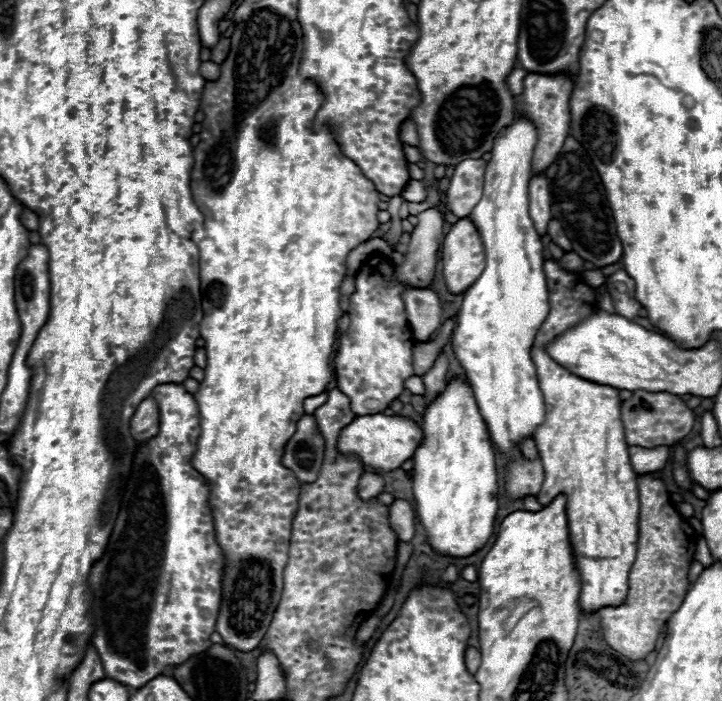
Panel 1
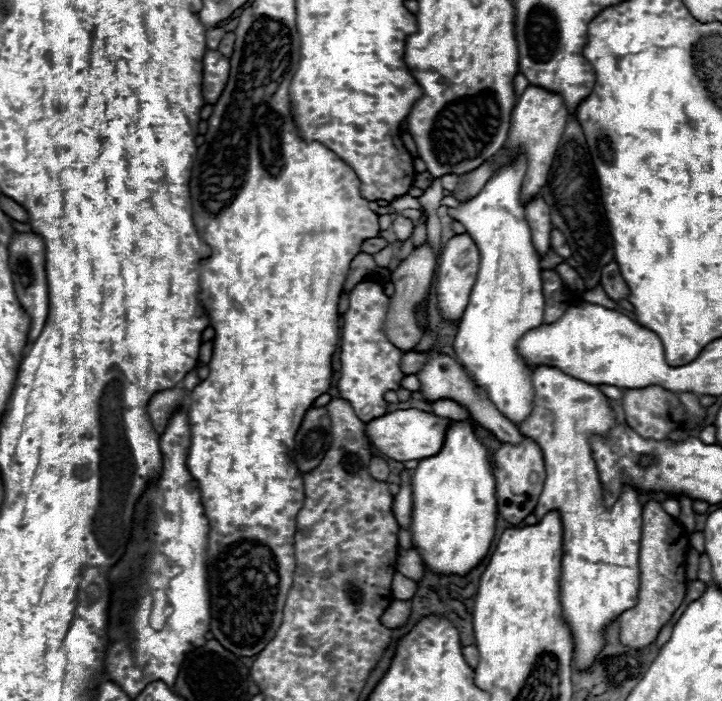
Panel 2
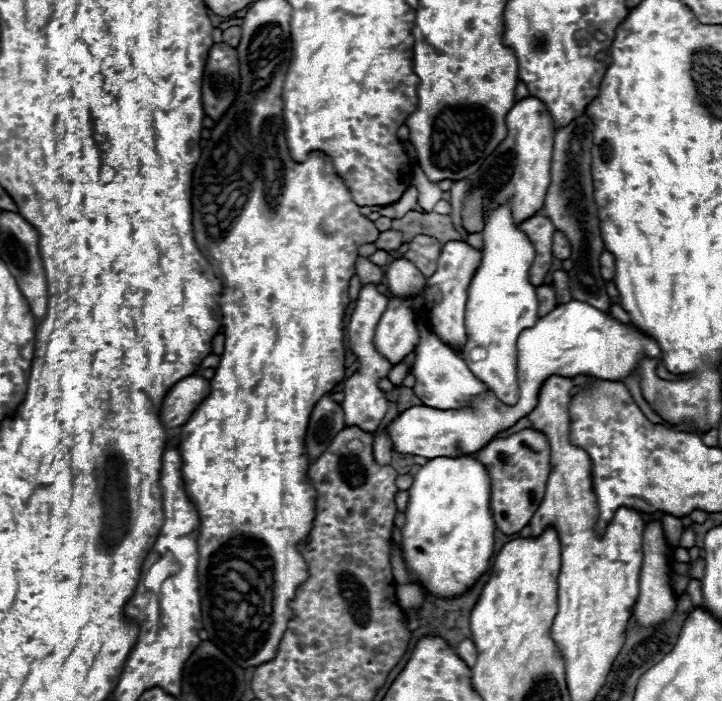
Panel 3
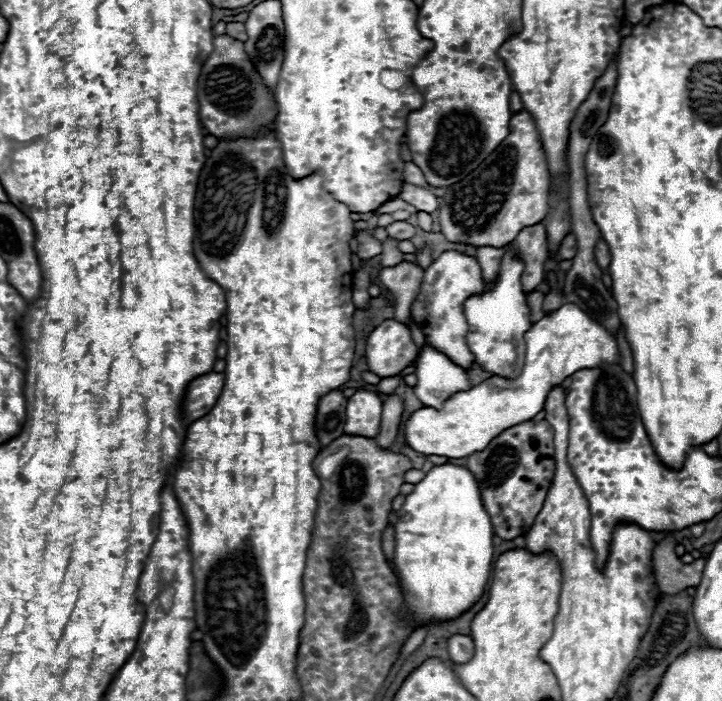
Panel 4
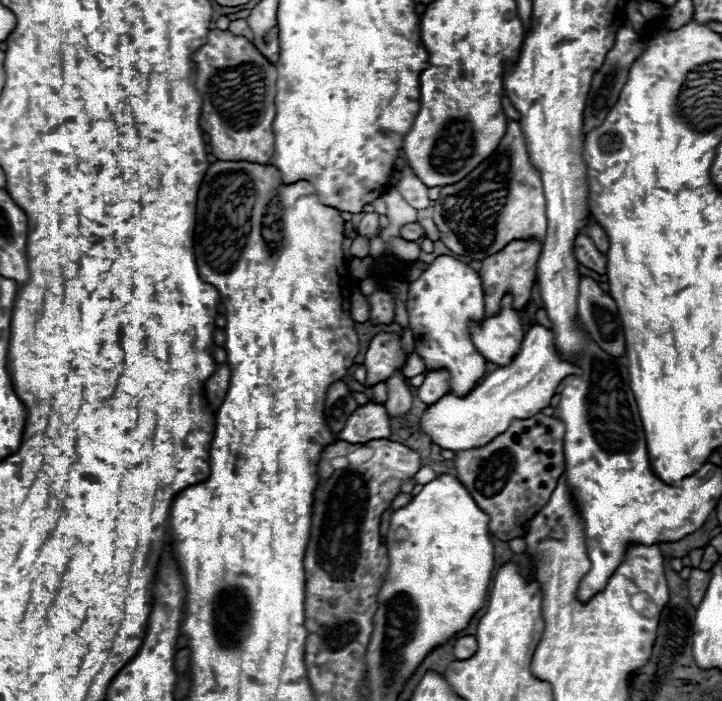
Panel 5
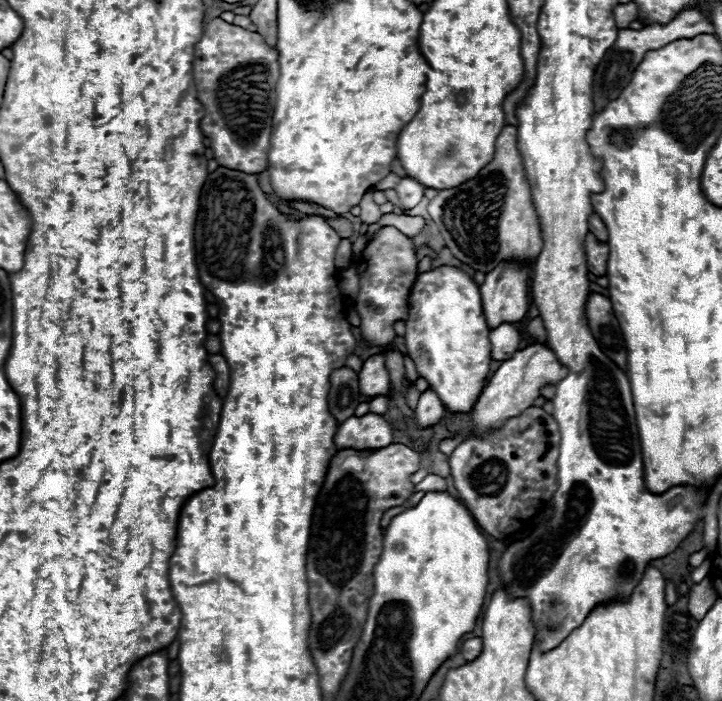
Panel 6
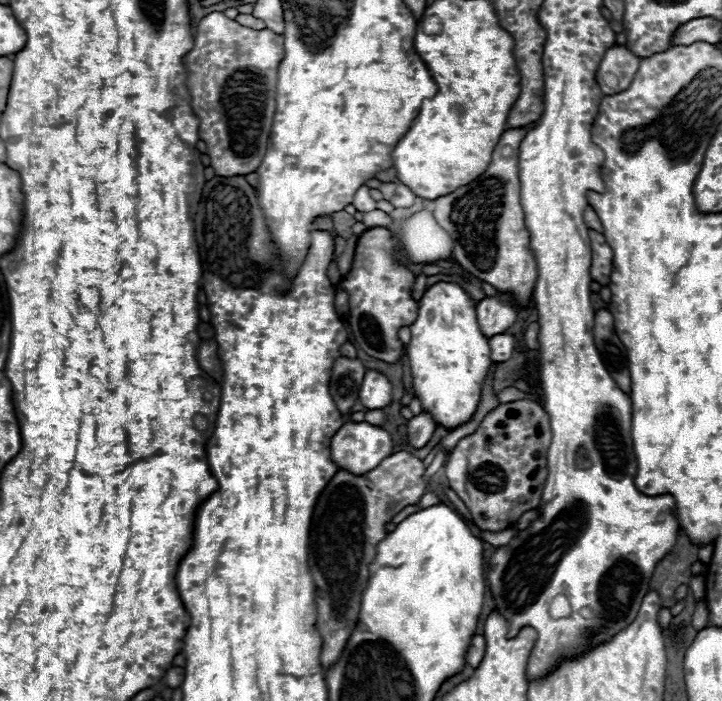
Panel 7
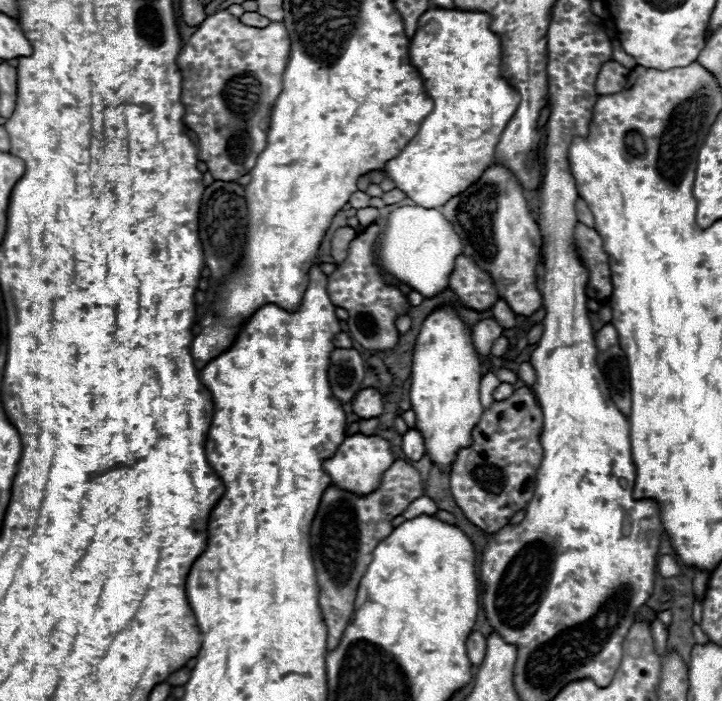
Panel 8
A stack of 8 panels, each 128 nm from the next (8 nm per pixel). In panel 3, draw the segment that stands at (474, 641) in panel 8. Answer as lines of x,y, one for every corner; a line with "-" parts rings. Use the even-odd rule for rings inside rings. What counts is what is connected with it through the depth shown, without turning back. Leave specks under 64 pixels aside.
470,638
462,640
458,646
456,646
456,654
468,664
468,666
474,666
476,664
476,646

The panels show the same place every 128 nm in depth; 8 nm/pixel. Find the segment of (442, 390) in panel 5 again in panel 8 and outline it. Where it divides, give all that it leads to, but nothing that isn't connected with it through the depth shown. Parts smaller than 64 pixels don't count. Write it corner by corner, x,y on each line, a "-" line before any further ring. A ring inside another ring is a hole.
412,428
404,434
402,452
406,454
406,460
412,460
412,462
416,462
424,456
424,438
416,428

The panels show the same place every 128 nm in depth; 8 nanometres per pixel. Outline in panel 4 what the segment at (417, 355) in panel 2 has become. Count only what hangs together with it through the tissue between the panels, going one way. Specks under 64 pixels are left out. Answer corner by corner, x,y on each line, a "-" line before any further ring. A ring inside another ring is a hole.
390,376
390,378
382,378
382,380
380,380
378,384
376,384
376,390
378,390
380,394
392,394
392,392
396,390
398,382
400,382
400,378
398,378
398,376

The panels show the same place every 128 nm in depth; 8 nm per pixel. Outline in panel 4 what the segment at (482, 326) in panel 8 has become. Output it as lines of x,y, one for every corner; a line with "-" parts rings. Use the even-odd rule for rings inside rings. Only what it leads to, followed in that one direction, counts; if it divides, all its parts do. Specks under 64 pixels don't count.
536,224
520,230
520,234
510,244
514,246
518,258
524,262
522,272
522,290
528,294
532,292
544,278
544,264
548,260
548,240
546,240
546,226
-
484,246
478,252
478,264
482,268
482,278
486,282
486,288
494,286
496,282
496,276
498,276
498,270
500,270
500,258
504,256
508,248
502,246
502,248
492,248
492,246

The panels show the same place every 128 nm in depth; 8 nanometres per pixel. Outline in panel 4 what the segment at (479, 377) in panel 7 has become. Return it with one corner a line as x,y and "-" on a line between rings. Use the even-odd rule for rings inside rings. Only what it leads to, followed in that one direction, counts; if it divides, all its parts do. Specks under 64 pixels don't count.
448,250
442,252
428,268
424,268
420,292
412,302
412,320
422,328
426,344
446,354
454,364
470,370
474,364
474,354
468,348
468,324
464,318
464,302
472,294
482,294
484,280
476,258

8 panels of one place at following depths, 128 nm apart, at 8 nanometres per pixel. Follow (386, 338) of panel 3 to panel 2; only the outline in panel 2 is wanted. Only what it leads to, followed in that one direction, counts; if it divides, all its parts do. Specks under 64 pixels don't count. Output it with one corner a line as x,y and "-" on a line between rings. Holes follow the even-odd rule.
422,246
418,250
414,250
400,266
396,266
390,274
390,282
394,284
394,296
390,296
390,308
388,308
388,314
386,314
386,320
384,320
384,326
386,326
386,336
388,340
400,348
402,352
408,352
412,350
420,338
422,338
422,330
418,328
418,322
416,322
416,316
414,316
414,308
416,304
426,296
426,290
434,278
434,272
436,272
436,258
434,258
434,252
430,246

